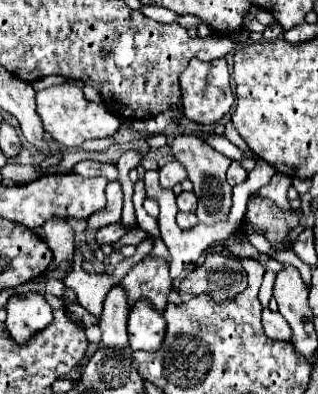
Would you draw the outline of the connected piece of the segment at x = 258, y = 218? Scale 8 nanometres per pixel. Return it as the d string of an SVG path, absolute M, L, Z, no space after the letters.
M251 196L245 216L249 216L249 220L259 230L265 230L265 236L271 242L271 248L277 248L277 244L289 234L289 230L299 224L299 216L295 212L289 212L289 214L281 212L269 200L261 200L259 196Z

